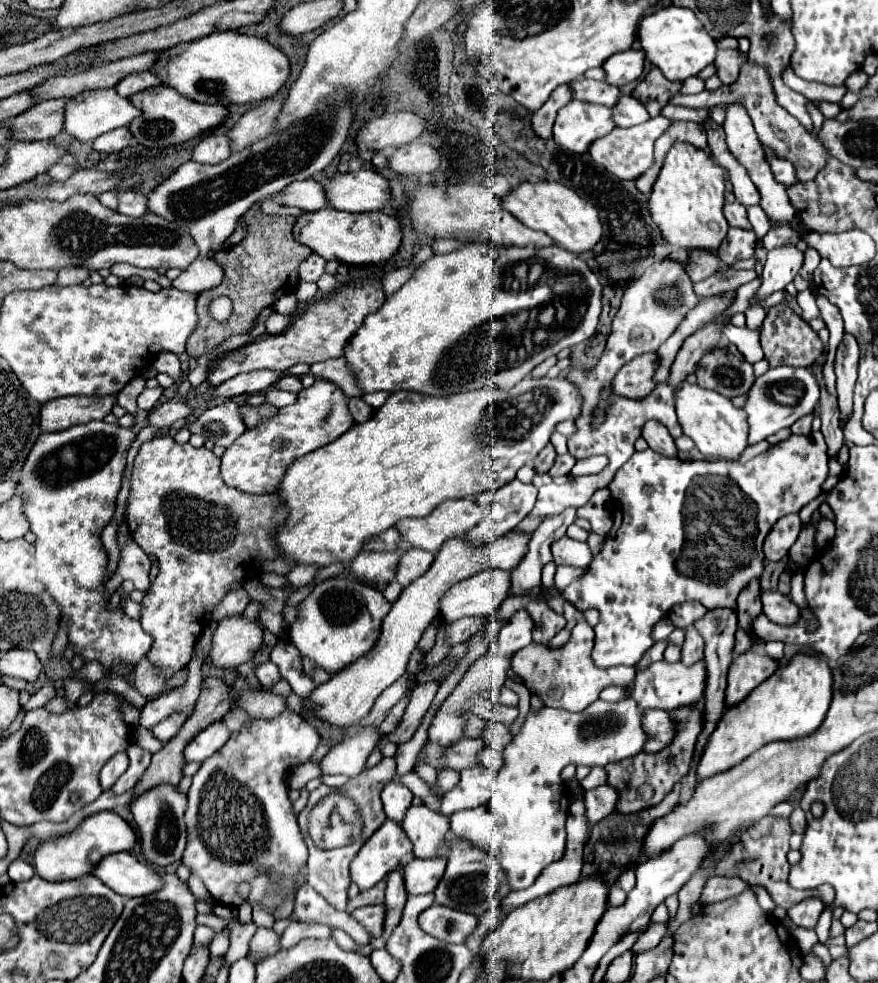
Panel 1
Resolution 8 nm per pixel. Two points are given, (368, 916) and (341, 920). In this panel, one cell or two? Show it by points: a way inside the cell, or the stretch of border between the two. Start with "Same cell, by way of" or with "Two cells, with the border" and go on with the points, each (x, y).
Two cells, with the border (352, 915), (366, 929), (366, 932), (369, 932), (373, 937)

